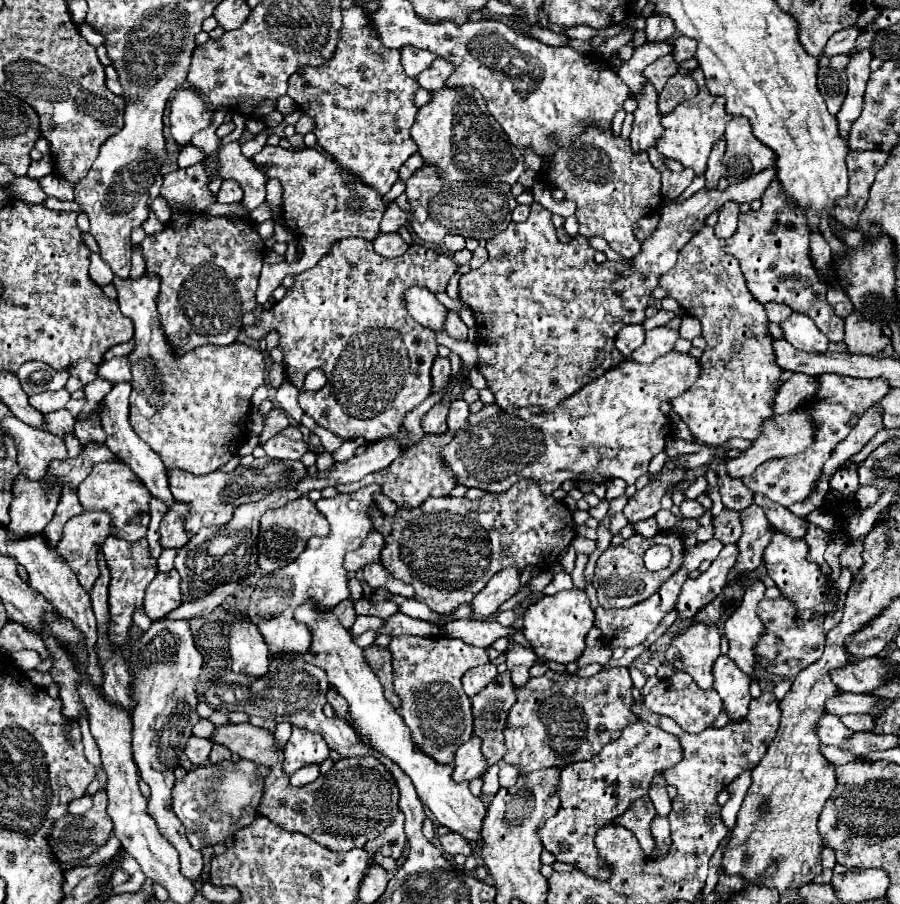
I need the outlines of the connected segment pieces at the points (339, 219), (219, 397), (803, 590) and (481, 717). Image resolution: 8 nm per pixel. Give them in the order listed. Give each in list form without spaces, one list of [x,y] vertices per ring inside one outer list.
[[[265,146],[252,158],[256,166],[268,178],[279,178],[283,186],[283,220],[293,230],[293,234],[300,238],[303,255],[299,262],[279,262],[279,264],[265,264],[259,276],[257,288],[257,302],[265,304],[273,290],[285,276],[295,276],[321,260],[321,256],[331,248],[333,242],[341,238],[363,238],[375,240],[379,234],[379,222],[385,212],[383,198],[373,192],[373,188],[365,188],[365,184],[357,184],[353,176],[345,176],[329,156],[321,154],[319,150],[299,150],[289,152],[281,146]]]
[[[143,274],[137,280],[113,280],[113,286],[117,288],[117,302],[121,306],[121,312],[129,316],[135,324],[135,336],[137,342],[135,350],[129,354],[131,360],[131,372],[133,372],[133,396],[131,400],[141,394],[149,402],[161,406],[161,410],[137,410],[137,406],[131,402],[129,410],[129,422],[133,430],[139,434],[141,440],[145,440],[153,452],[157,452],[167,468],[181,468],[185,472],[193,474],[209,474],[225,466],[231,456],[237,452],[237,448],[243,442],[243,434],[247,434],[247,418],[251,410],[251,396],[255,388],[265,384],[265,362],[263,354],[251,346],[245,344],[229,344],[229,346],[199,346],[191,352],[187,352],[181,360],[173,360],[173,352],[169,352],[169,344],[165,344],[165,336],[161,336],[161,330],[157,328],[157,292],[159,292],[159,280],[157,276]]]
[[[773,530],[771,542],[769,542],[769,546],[765,548],[765,554],[763,554],[767,574],[775,580],[775,584],[783,592],[783,596],[787,600],[791,600],[793,604],[797,604],[799,618],[809,618],[815,612],[831,614],[835,610],[835,602],[837,602],[835,582],[829,576],[825,576],[817,564],[807,562],[807,558],[805,558],[807,550],[809,548],[807,548],[803,538],[791,538],[783,532]]]
[[[507,670],[499,672],[497,676],[499,680],[493,680],[489,686],[485,686],[479,694],[475,694],[471,698],[471,708],[473,708],[473,734],[481,740],[481,752],[487,760],[487,768],[485,772],[503,760],[505,756],[505,738],[503,738],[503,730],[507,724],[507,714],[509,708],[515,704],[517,696],[515,696],[515,686],[511,682],[511,674]]]

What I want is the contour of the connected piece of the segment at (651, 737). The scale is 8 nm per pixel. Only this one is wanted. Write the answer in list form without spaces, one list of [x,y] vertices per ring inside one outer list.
[[[641,720],[625,726],[621,736],[609,742],[597,756],[587,762],[567,764],[563,768],[559,782],[559,812],[545,820],[537,830],[543,848],[559,862],[571,864],[591,878],[607,880],[611,876],[611,868],[595,848],[595,832],[621,816],[631,802],[647,796],[655,772],[665,772],[679,760],[681,744],[677,744],[675,736],[669,736],[661,728]]]

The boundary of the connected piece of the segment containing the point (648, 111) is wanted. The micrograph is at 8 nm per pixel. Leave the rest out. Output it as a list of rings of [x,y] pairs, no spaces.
[[[645,84],[643,94],[637,100],[639,100],[639,108],[635,110],[633,132],[629,136],[629,142],[633,152],[647,152],[663,136],[661,116],[657,110],[657,92],[653,92],[649,84]]]

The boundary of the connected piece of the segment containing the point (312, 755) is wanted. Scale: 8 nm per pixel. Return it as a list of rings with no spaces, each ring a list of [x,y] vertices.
[[[293,726],[293,734],[283,754],[283,772],[285,776],[293,776],[303,766],[325,762],[329,758],[329,746],[325,744],[323,736],[317,736],[317,732]]]

